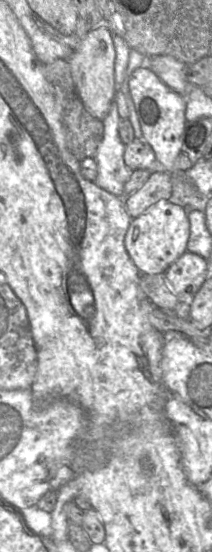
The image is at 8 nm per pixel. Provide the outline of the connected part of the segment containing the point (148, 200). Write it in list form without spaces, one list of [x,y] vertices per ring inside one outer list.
[[[167,171],[154,172],[146,183],[129,197],[125,207],[132,219],[141,215],[159,201],[167,201],[172,195],[172,175]]]

